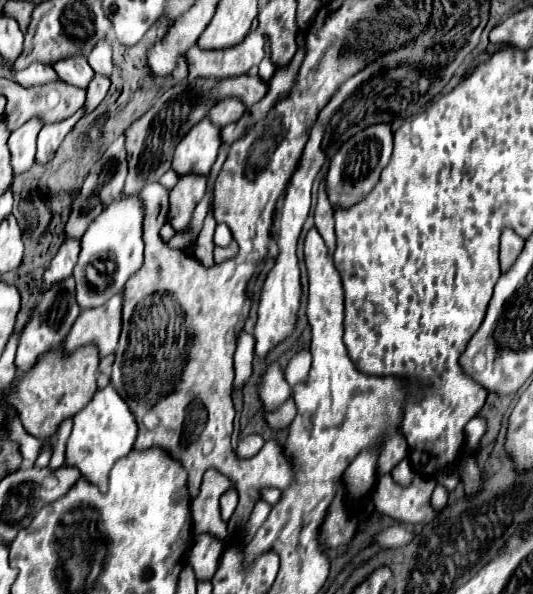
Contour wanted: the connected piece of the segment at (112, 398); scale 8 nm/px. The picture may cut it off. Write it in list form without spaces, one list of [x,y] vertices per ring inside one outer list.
[[[107,386],[99,390],[93,400],[73,418],[73,430],[65,450],[65,464],[79,468],[81,478],[93,484],[107,484],[109,470],[119,458],[131,452],[135,438],[137,422],[133,420],[133,414],[129,414],[127,404],[121,400],[121,396],[117,396],[115,388]]]

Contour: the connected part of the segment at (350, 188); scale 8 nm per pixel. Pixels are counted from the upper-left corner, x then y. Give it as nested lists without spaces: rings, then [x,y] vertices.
[[[375,124],[365,128],[363,132],[351,136],[337,154],[329,160],[327,170],[327,196],[333,208],[351,208],[353,204],[361,202],[373,186],[379,182],[381,170],[389,164],[393,152],[393,132],[389,124]]]

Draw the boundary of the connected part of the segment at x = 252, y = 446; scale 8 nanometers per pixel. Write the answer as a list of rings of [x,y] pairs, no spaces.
[[[251,434],[251,436],[245,436],[245,438],[239,442],[235,454],[237,454],[239,458],[251,458],[251,456],[255,456],[255,454],[261,450],[261,446],[263,446],[263,438],[257,436],[257,434]]]

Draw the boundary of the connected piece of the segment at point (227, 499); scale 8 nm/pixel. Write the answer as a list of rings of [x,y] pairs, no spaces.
[[[225,492],[225,496],[221,496],[221,518],[225,522],[229,522],[229,518],[233,516],[237,506],[237,492]]]

